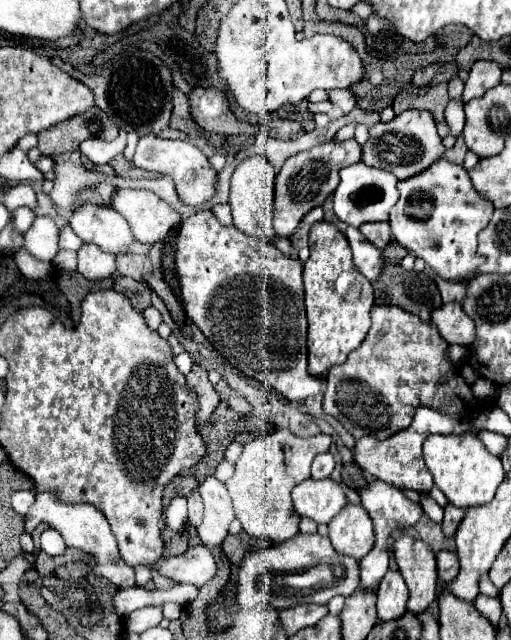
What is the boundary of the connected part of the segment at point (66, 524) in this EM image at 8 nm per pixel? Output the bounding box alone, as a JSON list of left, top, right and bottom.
[24,492,134,590]

